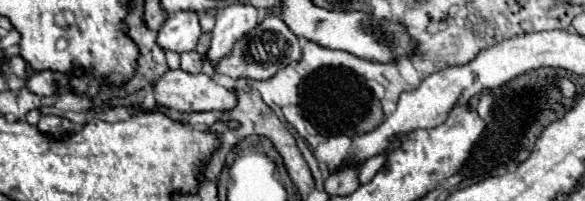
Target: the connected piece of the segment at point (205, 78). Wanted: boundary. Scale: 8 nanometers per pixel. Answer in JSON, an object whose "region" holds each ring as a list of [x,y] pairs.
{"region":[[[168,70],[156,84],[154,84],[154,98],[160,106],[166,106],[176,112],[230,112],[236,104],[236,90],[224,88],[216,84],[208,74],[188,74],[184,70]]]}

